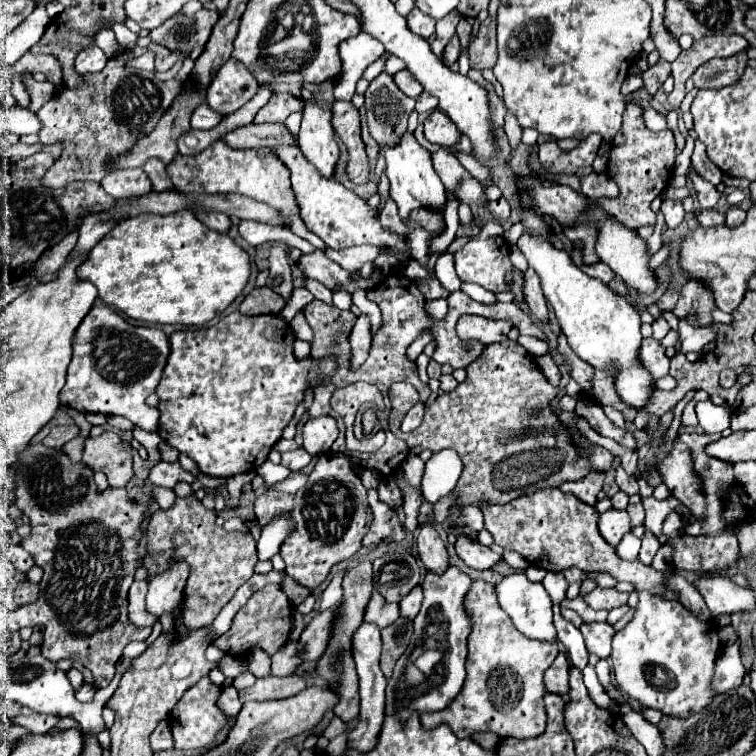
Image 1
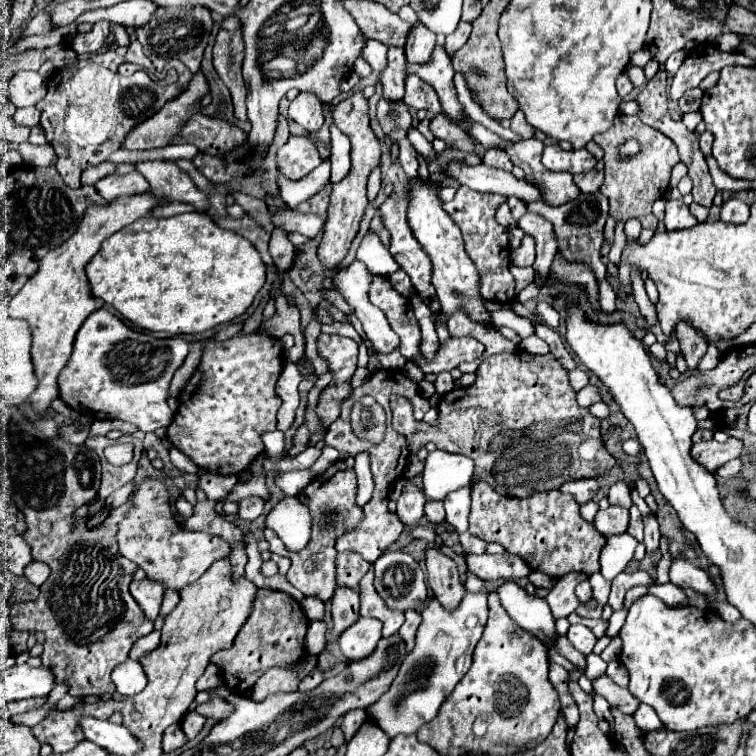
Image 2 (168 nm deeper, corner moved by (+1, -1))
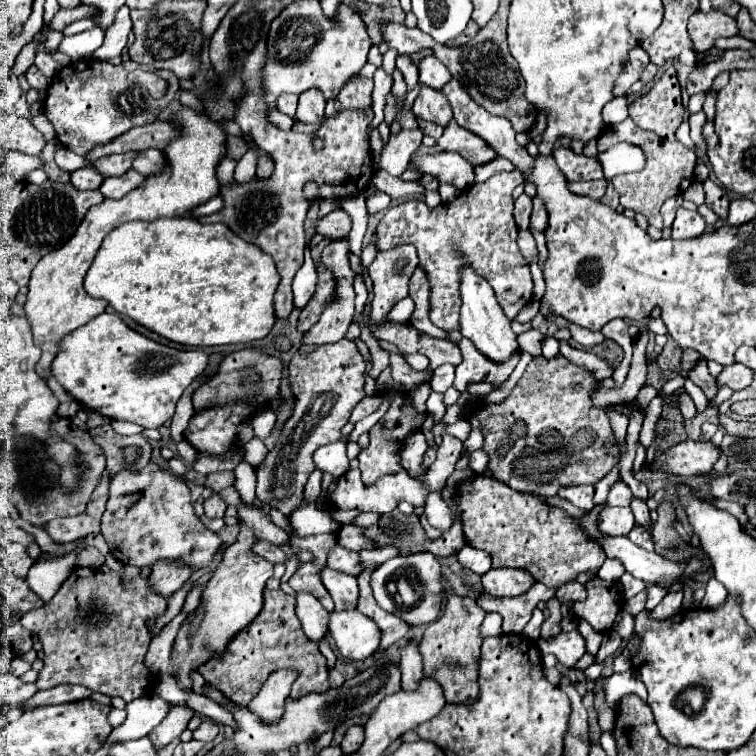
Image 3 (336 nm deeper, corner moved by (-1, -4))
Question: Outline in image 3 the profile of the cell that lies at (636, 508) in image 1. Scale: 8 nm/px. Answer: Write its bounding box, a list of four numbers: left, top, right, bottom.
[628,526,654,550]

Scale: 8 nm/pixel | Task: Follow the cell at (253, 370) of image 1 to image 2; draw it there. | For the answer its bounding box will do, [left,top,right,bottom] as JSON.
[166,331,284,475]

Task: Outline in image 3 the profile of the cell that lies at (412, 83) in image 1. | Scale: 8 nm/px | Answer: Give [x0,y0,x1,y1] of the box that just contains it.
[412,86,452,128]

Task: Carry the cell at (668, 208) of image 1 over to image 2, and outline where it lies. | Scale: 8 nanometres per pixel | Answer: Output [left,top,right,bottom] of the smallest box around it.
[664,197,698,231]

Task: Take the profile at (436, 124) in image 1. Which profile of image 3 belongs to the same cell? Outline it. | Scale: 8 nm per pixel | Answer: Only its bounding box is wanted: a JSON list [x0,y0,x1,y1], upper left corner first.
[438,120,498,166]

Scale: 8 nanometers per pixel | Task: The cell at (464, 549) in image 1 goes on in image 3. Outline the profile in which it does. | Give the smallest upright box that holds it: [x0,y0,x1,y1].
[482,568,534,598]

